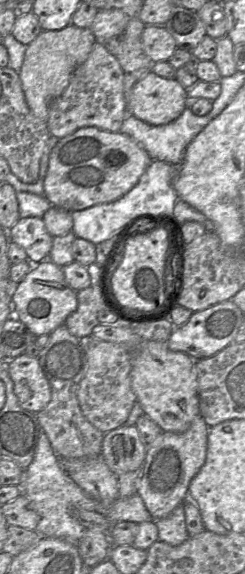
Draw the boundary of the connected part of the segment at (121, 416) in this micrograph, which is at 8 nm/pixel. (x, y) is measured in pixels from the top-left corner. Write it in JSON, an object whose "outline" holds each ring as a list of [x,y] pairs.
{"outline":[[[92,335],[80,339],[86,355],[86,370],[77,391],[82,413],[104,434],[121,427],[127,421],[136,396],[131,389],[131,354],[117,343],[102,341]]]}

